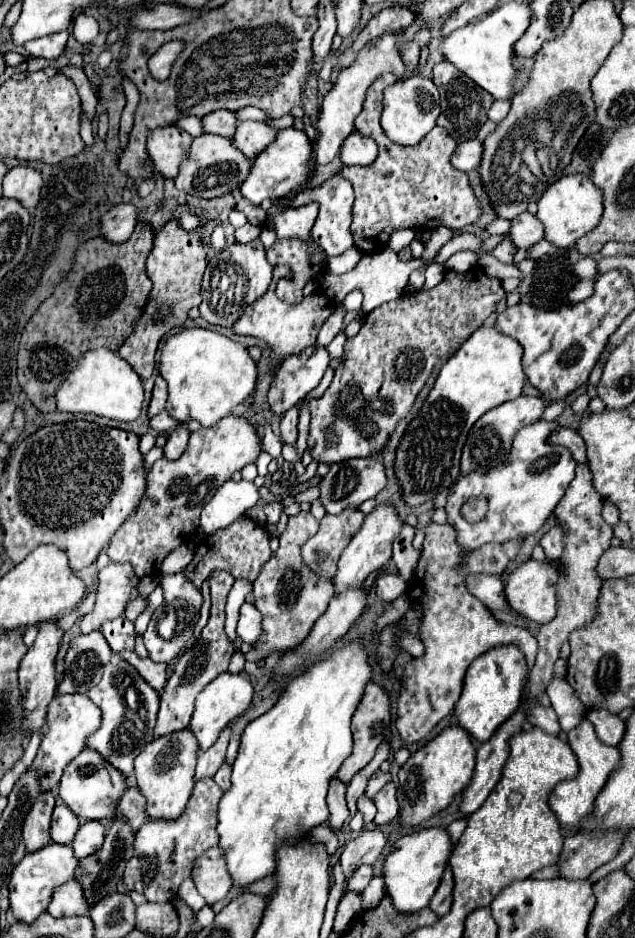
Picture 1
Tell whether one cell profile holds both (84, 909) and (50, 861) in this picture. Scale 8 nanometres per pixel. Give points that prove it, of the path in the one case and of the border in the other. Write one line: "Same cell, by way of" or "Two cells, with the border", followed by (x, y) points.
Two cells, with the border (47, 912), (48, 907), (52, 902), (52, 897), (55, 895), (55, 892), (59, 890), (60, 887), (63, 887), (66, 883), (76, 882), (77, 880)

